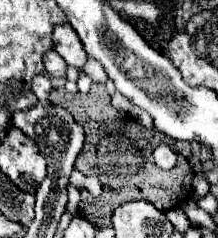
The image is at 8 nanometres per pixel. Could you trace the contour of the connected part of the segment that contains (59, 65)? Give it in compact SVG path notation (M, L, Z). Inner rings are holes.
M46 51L46 55L42 57L42 61L44 61L44 69L52 75L52 77L56 77L56 79L60 79L60 77L66 77L66 61L56 53L56 51Z

